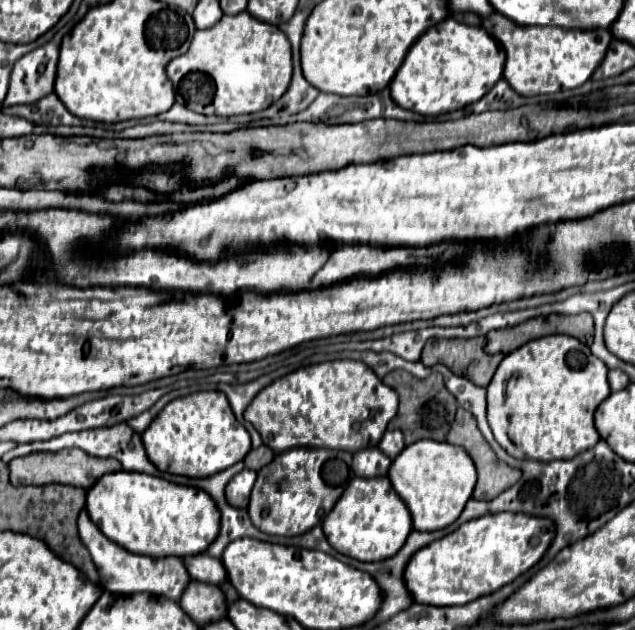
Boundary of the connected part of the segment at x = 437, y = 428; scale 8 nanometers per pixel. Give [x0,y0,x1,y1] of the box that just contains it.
[383,370,457,444]

